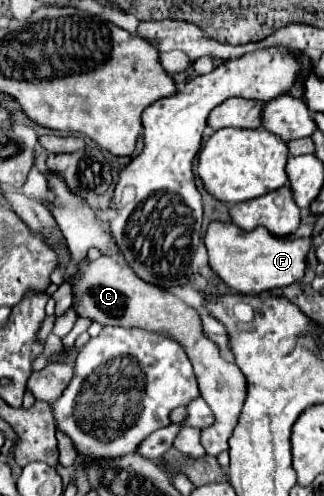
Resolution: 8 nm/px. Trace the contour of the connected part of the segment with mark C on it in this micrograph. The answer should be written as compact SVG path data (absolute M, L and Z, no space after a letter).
M101 256L95 262L83 260L79 266L81 278L73 282L75 292L75 306L79 316L89 316L91 320L99 324L113 324L113 326L125 326L125 328L145 328L153 332L169 334L171 338L177 338L181 346L185 346L185 352L189 354L189 360L193 364L199 392L209 404L209 408L215 414L215 422L201 430L201 444L207 450L209 456L219 456L225 452L229 434L233 426L237 424L237 414L241 412L241 402L245 400L245 376L237 368L235 362L227 362L219 348L203 334L199 312L191 306L187 306L183 300L173 296L171 292L153 286L145 280L137 280L137 274L129 270L129 266L121 266L111 256Z

